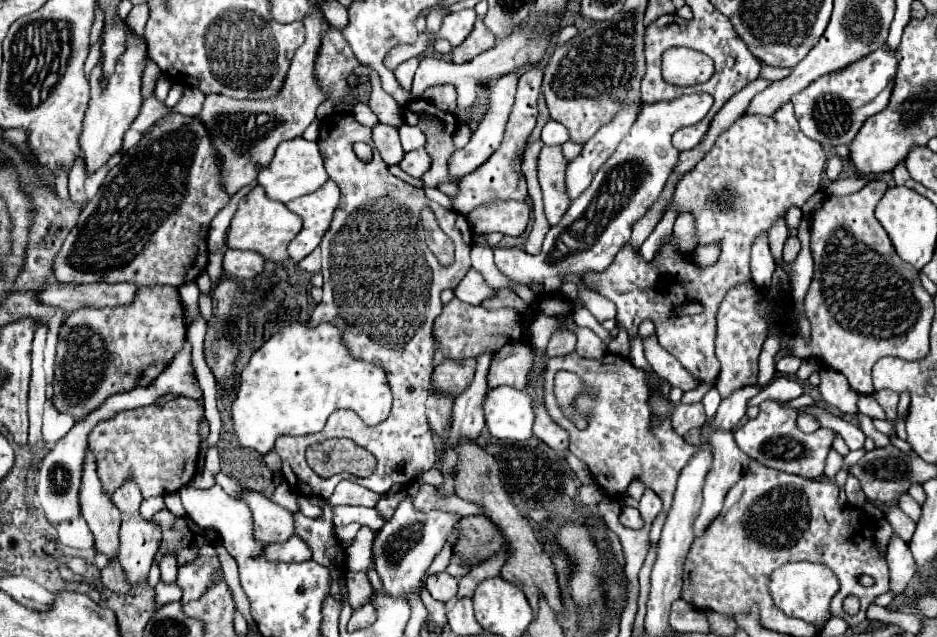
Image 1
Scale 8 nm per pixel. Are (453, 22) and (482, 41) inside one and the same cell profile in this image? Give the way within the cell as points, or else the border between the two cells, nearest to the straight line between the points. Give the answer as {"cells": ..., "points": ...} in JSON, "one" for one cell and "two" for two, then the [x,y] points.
{"cells":"two","points":[[453,47],[460,46],[460,44],[462,44],[462,42],[464,42],[464,40],[466,40],[466,38],[472,33],[477,17]]}

